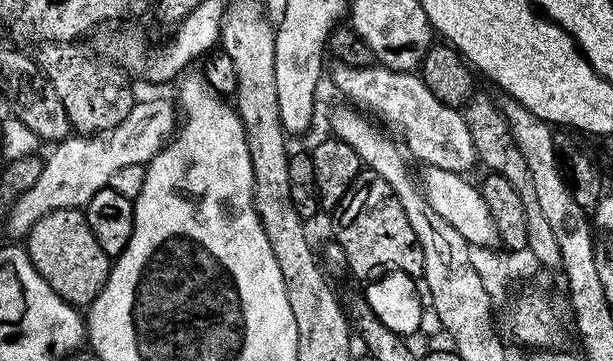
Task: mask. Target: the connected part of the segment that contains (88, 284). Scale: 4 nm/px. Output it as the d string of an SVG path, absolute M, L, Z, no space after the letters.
M83 209L46 212L28 233L26 249L38 276L42 276L42 280L46 280L46 284L50 284L50 288L70 305L87 308L102 292L108 279L110 259L106 252L102 252L98 240L94 240L94 232L90 232Z

